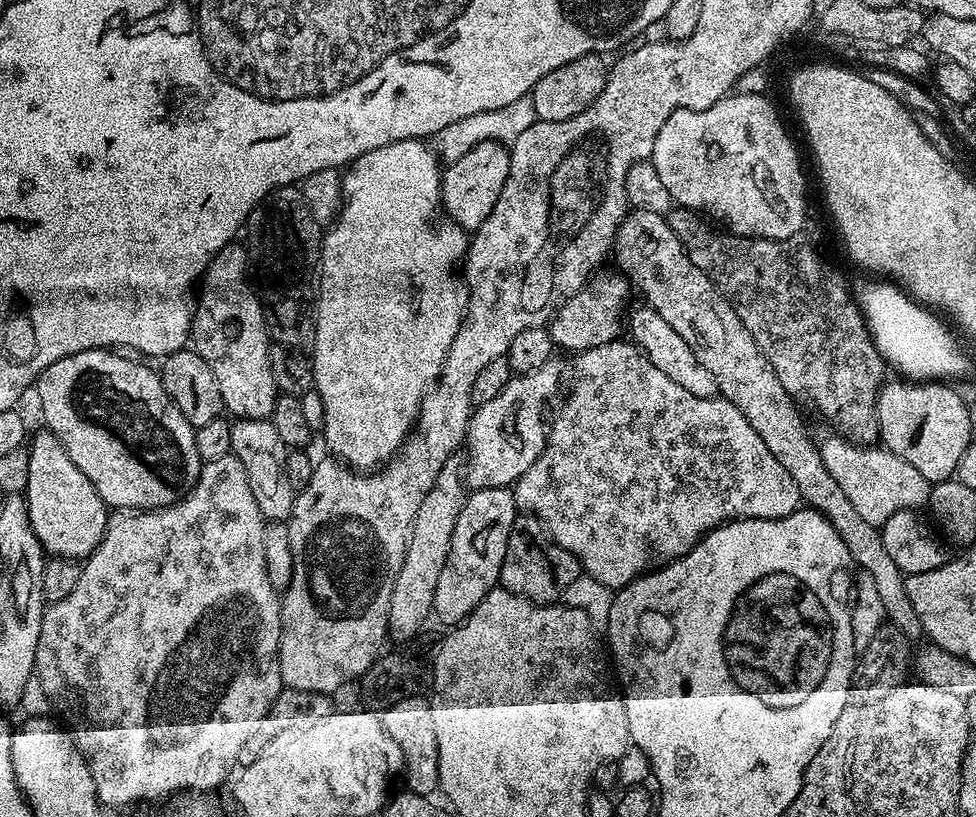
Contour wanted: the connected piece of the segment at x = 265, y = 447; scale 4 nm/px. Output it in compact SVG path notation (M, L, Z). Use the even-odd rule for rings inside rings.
M237 419L230 430L232 455L246 466L246 478L250 478L250 490L254 490L254 502L258 502L258 510L265 521L284 522L292 514L296 501L297 489L290 486L290 478L286 478L286 458L289 449L285 448L282 438L278 438L278 430L274 430L271 419L241 420Z

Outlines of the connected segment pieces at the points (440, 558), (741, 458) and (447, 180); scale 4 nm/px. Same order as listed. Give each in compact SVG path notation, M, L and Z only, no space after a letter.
M449 462L442 466L430 494L426 494L426 498L422 498L422 506L418 506L418 514L408 534L404 565L390 598L388 627L392 636L414 635L423 626L424 619L433 615L434 586L438 586L438 574L442 574L442 566L446 566L450 538L466 499L465 477L454 464Z
M624 338L575 353L573 360L576 361L572 364L572 381L569 384L567 381L566 384L568 397L565 398L560 413L553 420L551 417L544 453L536 459L534 466L530 466L530 470L526 470L526 474L522 474L522 478L516 481L514 495L517 509L521 513L533 512L548 527L546 532L552 543L574 554L581 569L598 582L602 582L602 586L619 590L631 584L649 567L648 552L654 551L655 548L662 558L661 561L676 560L679 556L685 556L702 537L730 520L781 520L801 507L800 491L798 486L794 486L794 478L786 474L786 466L782 466L782 462L778 462L778 458L774 458L770 450L766 450L766 442L758 438L754 426L746 422L742 410L738 410L738 406L734 406L723 396L690 394L690 390L678 386L678 382L666 378L666 374L662 374L662 370L658 370L654 362L650 362L635 344Z
M490 140L473 146L468 153L443 169L440 179L440 202L443 211L448 211L452 215L449 217L465 230L480 228L482 222L490 218L490 210L494 210L509 174L510 152L503 143Z

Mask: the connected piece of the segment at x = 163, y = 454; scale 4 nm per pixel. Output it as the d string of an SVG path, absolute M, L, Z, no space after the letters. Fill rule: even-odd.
M91 348L78 354L70 354L58 362L54 362L41 374L40 379L34 385L34 392L40 395L40 412L44 415L47 431L53 432L66 454L70 454L70 462L90 478L94 490L104 499L104 503L112 510L155 510L158 508L168 508L172 504L179 504L188 492L196 484L196 479L200 476L201 460L198 458L198 446L196 445L196 429L174 406L172 399L166 394L166 390L160 381L160 373L155 367L147 368L144 364L139 364L136 360L127 360L124 356L119 356L119 351L106 348Z

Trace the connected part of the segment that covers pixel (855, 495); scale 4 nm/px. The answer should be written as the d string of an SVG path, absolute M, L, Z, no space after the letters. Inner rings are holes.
M835 438L820 444L822 462L830 470L834 482L842 486L842 494L850 498L850 503L866 522L877 526L884 523L899 511L920 510L929 503L930 485L914 466L910 466L898 454L889 452L883 446L865 446L854 444L851 440Z

